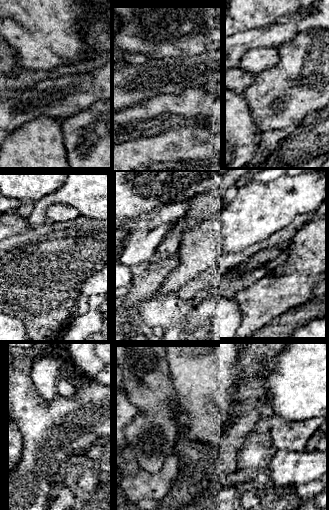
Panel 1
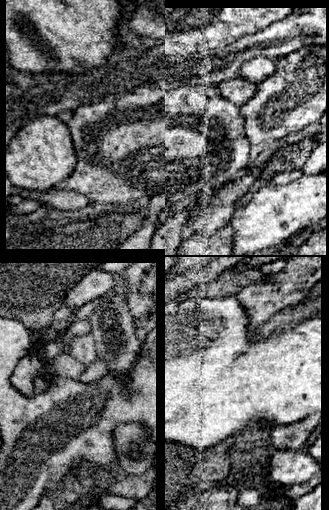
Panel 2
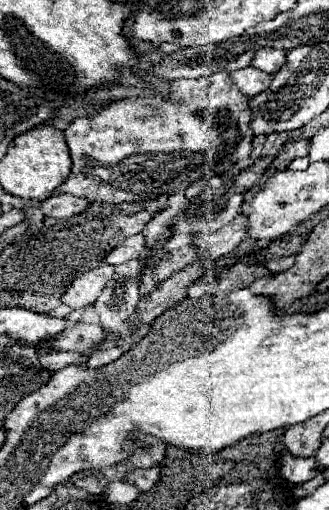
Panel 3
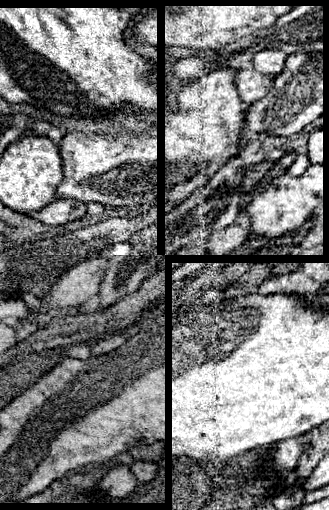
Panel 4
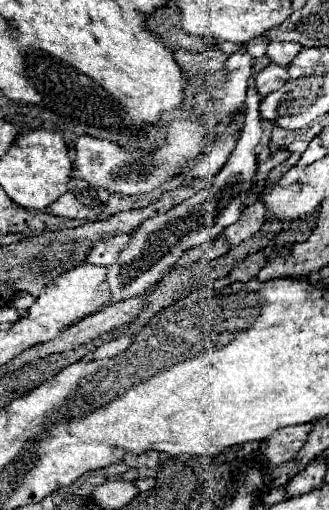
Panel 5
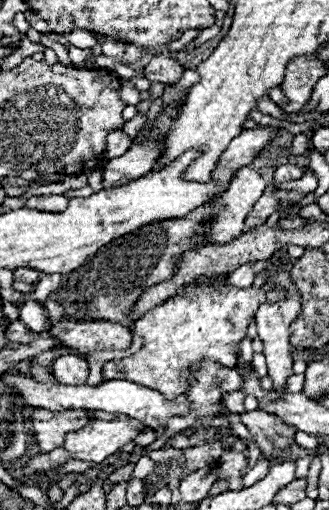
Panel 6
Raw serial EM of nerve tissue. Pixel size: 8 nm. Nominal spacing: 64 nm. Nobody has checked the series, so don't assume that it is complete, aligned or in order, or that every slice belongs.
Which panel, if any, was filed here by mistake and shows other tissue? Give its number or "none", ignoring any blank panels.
6

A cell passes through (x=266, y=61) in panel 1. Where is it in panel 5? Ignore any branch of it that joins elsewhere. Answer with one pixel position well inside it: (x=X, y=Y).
(x=282, y=54)

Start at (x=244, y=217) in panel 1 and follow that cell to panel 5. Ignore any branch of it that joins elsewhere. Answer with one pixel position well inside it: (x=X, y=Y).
(x=300, y=191)

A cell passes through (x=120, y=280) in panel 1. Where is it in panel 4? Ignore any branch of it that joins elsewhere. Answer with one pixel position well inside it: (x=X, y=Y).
(x=75, y=288)

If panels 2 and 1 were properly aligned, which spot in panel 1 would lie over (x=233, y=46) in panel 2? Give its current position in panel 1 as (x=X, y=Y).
(x=243, y=35)

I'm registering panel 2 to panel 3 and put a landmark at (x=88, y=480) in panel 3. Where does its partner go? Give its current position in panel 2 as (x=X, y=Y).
(x=79, y=488)

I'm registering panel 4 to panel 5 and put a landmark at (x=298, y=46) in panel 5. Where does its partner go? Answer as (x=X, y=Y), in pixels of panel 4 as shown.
(x=291, y=51)

